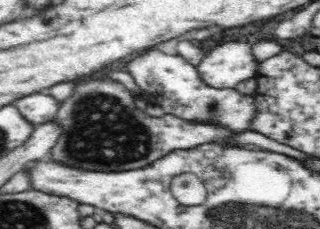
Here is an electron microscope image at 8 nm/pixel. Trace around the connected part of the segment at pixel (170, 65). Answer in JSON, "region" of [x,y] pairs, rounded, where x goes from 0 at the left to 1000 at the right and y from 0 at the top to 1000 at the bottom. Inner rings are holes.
{"region":[[[463,223],[419,266],[400,275],[400,314],[444,384],[444,428],[466,454],[513,459],[519,498],[550,507],[575,533],[631,533],[694,550],[694,563],[725,581],[781,568],[794,507],[803,498],[803,454],[794,415],[756,415],[731,380],[663,380],[628,341],[616,288],[588,275],[581,258],[547,231]]]}

